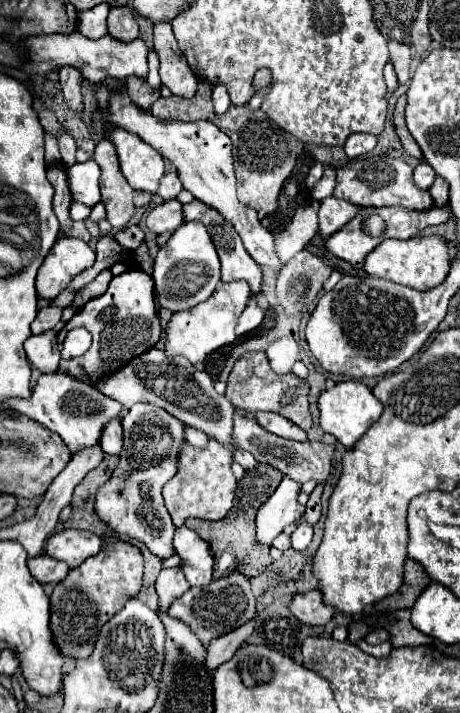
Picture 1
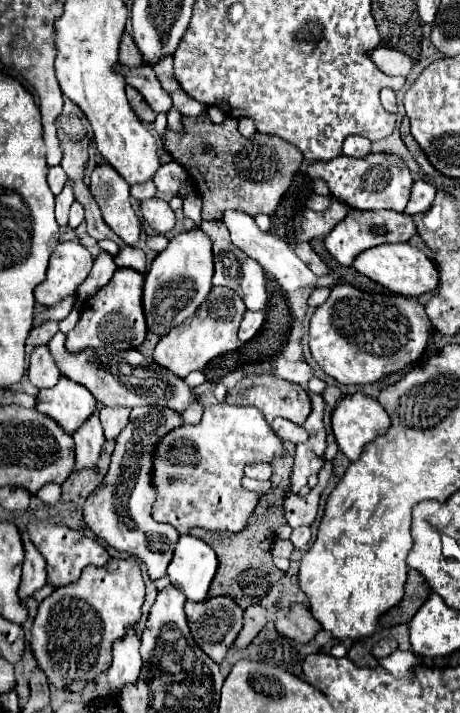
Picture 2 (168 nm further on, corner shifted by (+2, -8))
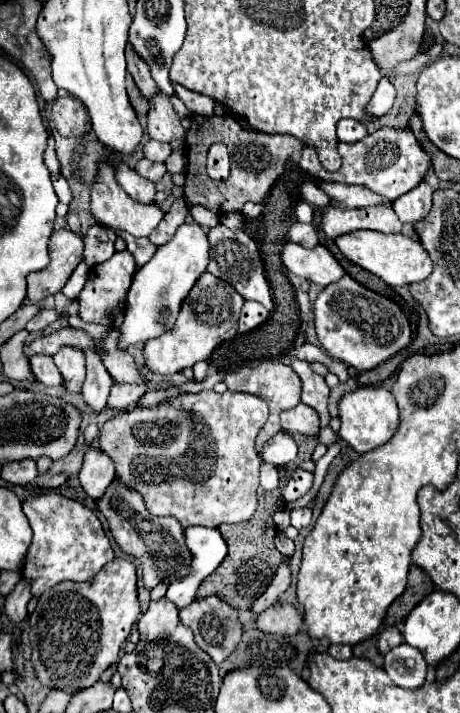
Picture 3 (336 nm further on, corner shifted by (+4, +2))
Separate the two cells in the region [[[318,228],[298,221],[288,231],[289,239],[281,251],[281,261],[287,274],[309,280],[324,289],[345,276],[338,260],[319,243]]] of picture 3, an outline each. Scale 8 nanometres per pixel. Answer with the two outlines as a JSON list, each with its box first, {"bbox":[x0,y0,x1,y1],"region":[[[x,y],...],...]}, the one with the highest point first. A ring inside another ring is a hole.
[{"bbox":[288,221,319,249],"region":[[[296,221],[288,231],[289,240],[297,242],[300,246],[303,246],[303,248],[311,249],[319,244],[318,231],[318,228],[313,227],[311,223],[303,224]]]},{"bbox":[281,239,345,289],"region":[[[287,239],[281,251],[281,261],[287,274],[309,280],[320,289],[345,276],[345,270],[338,260],[320,243],[314,248],[306,249]]]}]

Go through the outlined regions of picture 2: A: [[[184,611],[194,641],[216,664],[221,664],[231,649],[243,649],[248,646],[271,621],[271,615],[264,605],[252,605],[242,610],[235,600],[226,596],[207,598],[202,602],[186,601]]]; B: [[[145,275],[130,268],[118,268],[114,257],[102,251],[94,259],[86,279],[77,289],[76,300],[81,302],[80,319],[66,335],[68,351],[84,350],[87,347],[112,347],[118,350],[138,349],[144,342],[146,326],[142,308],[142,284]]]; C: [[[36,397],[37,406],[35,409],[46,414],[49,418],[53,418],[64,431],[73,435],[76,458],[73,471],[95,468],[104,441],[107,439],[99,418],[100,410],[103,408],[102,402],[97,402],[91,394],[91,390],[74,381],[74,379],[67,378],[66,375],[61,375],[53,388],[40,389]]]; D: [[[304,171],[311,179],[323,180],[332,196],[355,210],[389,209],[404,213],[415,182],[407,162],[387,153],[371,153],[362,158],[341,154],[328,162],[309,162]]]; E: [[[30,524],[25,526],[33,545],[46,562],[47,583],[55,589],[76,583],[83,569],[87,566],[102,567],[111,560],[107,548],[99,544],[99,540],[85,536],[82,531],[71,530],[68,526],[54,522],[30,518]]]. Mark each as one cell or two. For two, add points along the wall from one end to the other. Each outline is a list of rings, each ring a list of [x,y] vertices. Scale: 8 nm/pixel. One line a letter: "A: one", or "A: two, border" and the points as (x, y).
A: two, border (244, 610), (242, 625), (232, 645), (234, 647)
B: two, border (118, 268), (104, 285), (81, 302)
C: two, border (97, 402), (94, 405), (94, 410), (73, 434)
D: one
E: one

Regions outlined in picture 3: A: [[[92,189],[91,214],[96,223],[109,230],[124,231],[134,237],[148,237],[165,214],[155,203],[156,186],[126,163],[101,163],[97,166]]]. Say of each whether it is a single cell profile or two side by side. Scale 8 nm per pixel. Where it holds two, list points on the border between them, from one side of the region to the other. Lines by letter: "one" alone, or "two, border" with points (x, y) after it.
A: two, border (114, 164), (116, 182), (133, 199), (141, 203), (154, 203)

